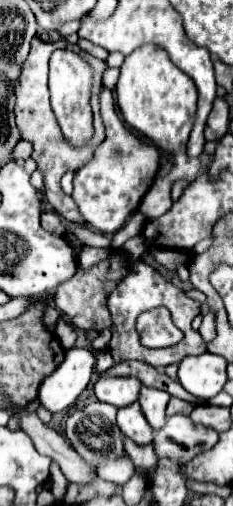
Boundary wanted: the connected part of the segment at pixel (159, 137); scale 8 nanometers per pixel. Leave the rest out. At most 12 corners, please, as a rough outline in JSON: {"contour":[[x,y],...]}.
{"contour":[[147,44],[117,82],[129,126],[173,159],[139,212],[171,208],[171,184],[193,182],[199,158],[185,152],[195,124],[195,82]]}

